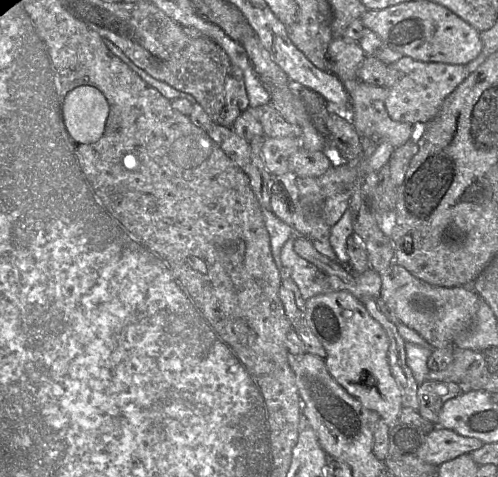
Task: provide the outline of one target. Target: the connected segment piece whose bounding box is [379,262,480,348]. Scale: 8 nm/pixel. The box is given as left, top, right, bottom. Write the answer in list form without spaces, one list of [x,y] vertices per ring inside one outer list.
[[[395,262],[379,274],[380,298],[391,314],[415,330],[432,348],[453,347],[454,338],[472,322],[478,310],[480,297],[473,288],[430,285]]]

